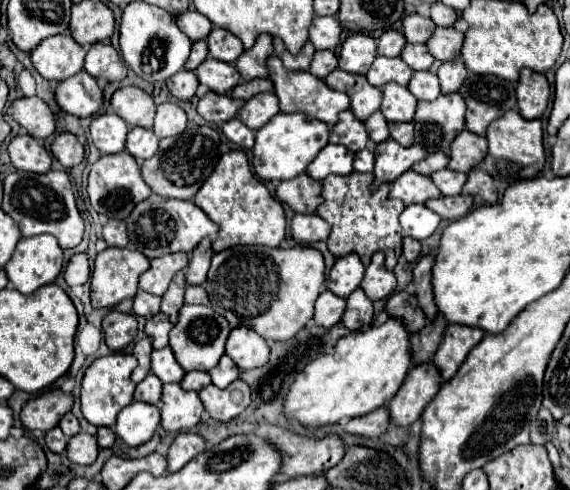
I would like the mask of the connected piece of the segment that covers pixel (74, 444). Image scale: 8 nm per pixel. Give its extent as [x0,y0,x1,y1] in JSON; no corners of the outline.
[66,431,98,465]

